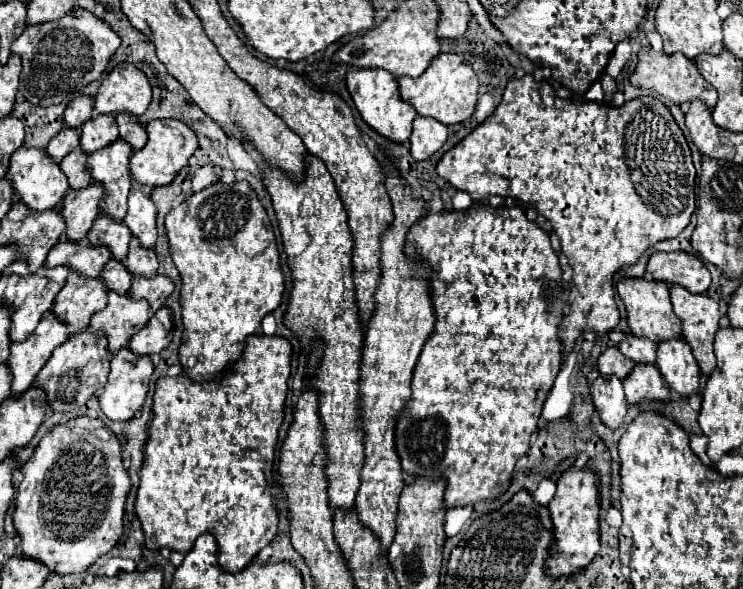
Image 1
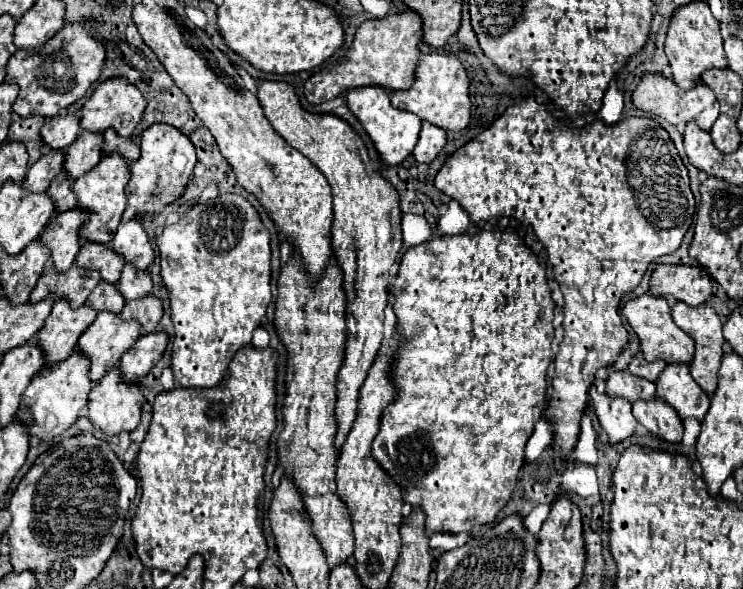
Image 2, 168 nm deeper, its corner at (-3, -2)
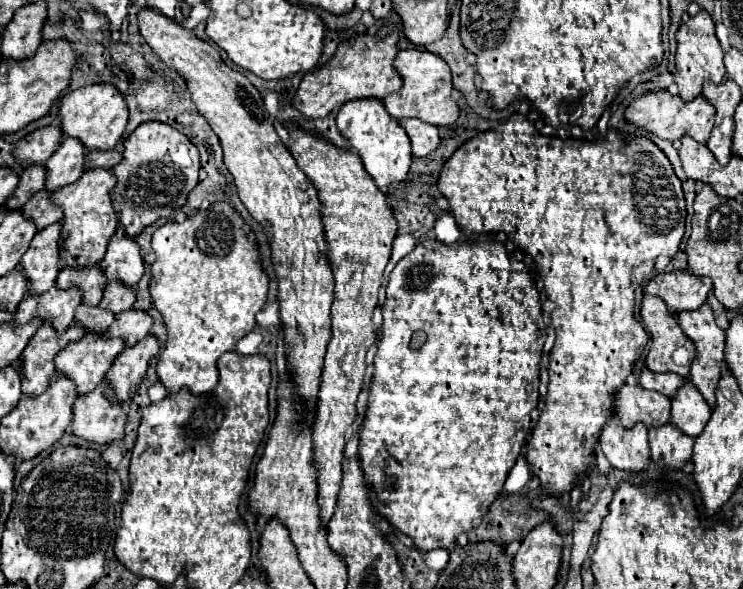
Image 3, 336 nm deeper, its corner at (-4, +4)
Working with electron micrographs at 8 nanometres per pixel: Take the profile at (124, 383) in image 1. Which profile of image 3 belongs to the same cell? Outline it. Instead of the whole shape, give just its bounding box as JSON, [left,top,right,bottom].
[71,380,127,444]

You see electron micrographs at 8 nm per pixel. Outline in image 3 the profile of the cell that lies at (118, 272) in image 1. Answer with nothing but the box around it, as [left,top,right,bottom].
[75,302,115,332]

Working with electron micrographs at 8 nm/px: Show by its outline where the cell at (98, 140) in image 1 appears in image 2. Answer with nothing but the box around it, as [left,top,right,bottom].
[64,132,102,180]

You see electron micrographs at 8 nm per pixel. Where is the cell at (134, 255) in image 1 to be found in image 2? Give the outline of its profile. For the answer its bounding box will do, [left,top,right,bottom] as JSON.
[118,264,152,300]

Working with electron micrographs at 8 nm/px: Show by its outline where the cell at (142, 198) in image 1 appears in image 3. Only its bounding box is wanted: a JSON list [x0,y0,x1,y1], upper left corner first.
[101,234,145,286]

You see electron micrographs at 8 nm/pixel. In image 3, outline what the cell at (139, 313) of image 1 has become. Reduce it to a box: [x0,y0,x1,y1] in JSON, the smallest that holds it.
[55,332,123,394]

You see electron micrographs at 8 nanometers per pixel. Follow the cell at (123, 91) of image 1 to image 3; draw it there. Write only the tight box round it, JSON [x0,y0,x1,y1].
[61,84,129,150]

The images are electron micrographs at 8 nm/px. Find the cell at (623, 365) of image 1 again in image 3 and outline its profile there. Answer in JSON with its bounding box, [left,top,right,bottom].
[613,384,671,428]

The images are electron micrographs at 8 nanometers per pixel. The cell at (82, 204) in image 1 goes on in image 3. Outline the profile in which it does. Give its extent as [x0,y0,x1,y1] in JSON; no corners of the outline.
[21,222,61,292]

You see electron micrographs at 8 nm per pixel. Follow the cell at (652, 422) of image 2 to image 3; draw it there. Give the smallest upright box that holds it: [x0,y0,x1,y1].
[649,422,693,468]

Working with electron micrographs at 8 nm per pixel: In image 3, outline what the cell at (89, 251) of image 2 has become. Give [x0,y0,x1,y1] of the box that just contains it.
[57,266,107,304]

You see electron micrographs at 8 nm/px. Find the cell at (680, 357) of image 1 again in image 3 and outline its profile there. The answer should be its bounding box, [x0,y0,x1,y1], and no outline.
[671,380,711,438]

